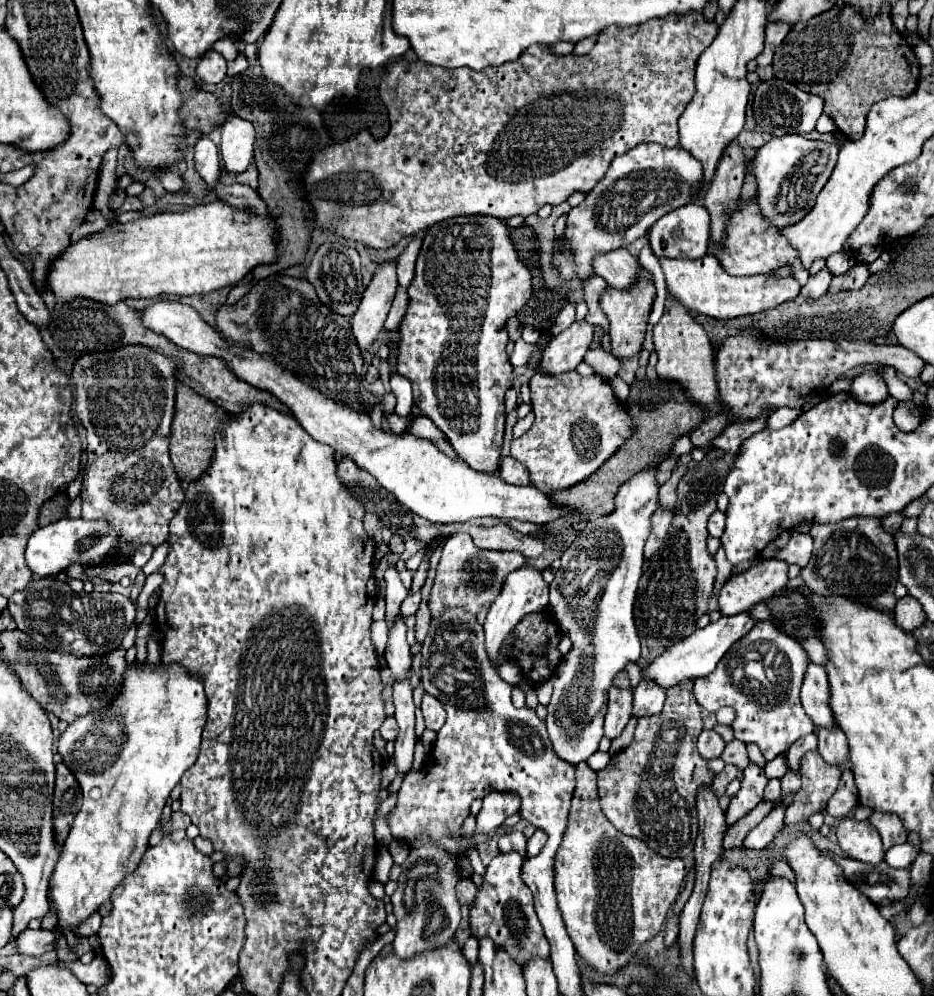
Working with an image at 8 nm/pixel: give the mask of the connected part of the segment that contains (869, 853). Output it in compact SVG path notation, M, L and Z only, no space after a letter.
M844 819L836 829L836 837L846 857L870 865L884 861L882 839L878 831L872 829L868 823L856 823L852 819Z

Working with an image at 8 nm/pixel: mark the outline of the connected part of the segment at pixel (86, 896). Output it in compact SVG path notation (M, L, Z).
M146 663L138 665L130 665L128 667L128 675L124 679L124 685L122 685L122 691L120 691L120 697L116 697L106 709L102 711L94 711L94 715L86 715L86 717L80 717L76 719L72 725L68 725L66 733L60 737L58 741L58 751L62 755L62 761L74 771L80 787L82 787L82 797L84 797L84 805L80 809L80 813L76 815L74 819L74 825L62 845L62 853L60 853L60 859L50 875L50 881L48 881L48 897L50 897L50 909L56 913L56 929L66 935L66 933L74 933L74 929L78 929L92 913L96 913L100 909L100 905L104 905L106 901L112 899L112 891L122 883L122 879L126 875L130 875L132 871L136 871L144 851L148 849L148 839L150 839L150 833L158 827L160 823L160 815L162 815L162 809L166 805L166 799L170 797L172 789L180 783L180 777L184 775L186 769L190 769L198 757L198 751L200 751L200 735L202 735L202 727L206 723L206 697L204 697L204 687L200 683L200 679L196 677L190 677L186 673L184 667L178 667L178 665L170 665L166 669L162 669L160 665L158 667L148 667Z

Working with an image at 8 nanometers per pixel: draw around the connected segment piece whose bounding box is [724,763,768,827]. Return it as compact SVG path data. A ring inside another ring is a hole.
M750 763L744 769L744 781L736 797L732 797L726 815L726 827L732 827L736 821L740 821L748 811L752 811L762 801L762 791L766 787L766 777L762 773L762 767L756 763Z

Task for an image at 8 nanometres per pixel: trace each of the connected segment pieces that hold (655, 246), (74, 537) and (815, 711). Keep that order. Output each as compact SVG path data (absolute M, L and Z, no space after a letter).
M688 203L678 207L676 211L658 219L650 231L650 245L656 257L672 257L672 259L700 259L708 253L710 243L710 213L702 205Z
M60 519L56 523L50 523L46 527L38 527L26 545L26 565L34 575L50 577L64 571L70 563L80 565L96 565L96 561L102 559L102 555L108 555L114 549L116 543L116 531L108 529L104 521L84 521L84 519Z
M814 663L808 665L800 699L802 699L804 711L812 719L814 727L824 727L824 729L836 727L832 707L828 705L830 687L828 687L828 675L826 675L824 667L814 665Z

